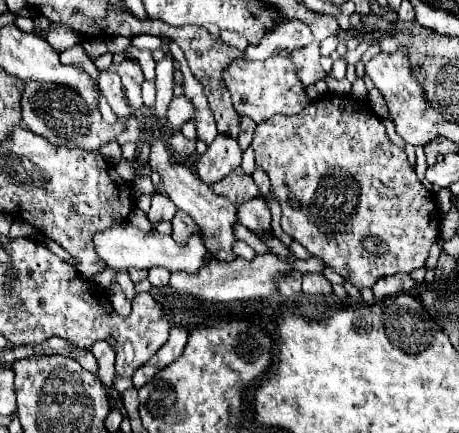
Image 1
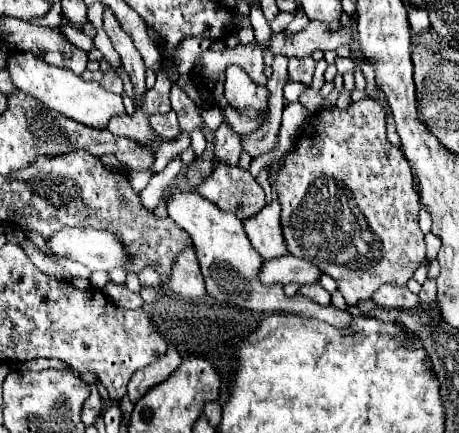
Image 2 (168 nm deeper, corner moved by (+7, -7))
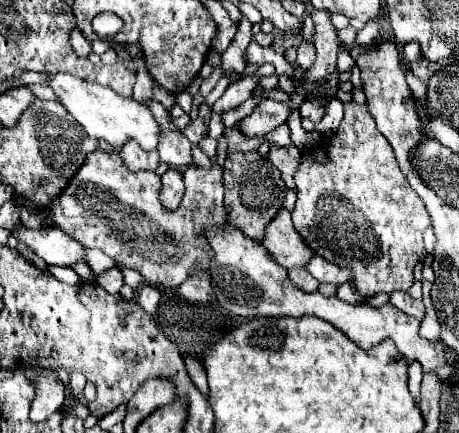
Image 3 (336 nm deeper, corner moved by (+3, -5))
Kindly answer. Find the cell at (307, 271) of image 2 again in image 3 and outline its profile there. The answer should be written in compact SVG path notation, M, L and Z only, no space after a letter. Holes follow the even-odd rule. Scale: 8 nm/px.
M314 255L306 265L308 273L318 279L320 283L332 283L332 285L340 285L344 281L350 281L350 271L348 269L340 269L338 265L322 259L320 255Z

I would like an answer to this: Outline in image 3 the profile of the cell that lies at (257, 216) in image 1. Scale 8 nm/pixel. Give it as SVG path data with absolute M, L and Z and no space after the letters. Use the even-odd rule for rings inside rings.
M282 209L270 223L264 235L264 247L274 255L276 263L292 269L302 267L308 263L308 259L314 255L308 245L302 241L298 231L292 225L290 211Z

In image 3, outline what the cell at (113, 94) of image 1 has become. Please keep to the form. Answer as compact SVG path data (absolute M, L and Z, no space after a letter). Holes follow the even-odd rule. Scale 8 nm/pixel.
M130 141L128 145L124 145L124 149L120 149L120 157L124 159L124 165L132 171L154 171L160 163L158 159L158 151L144 151L140 149L140 145L136 145L136 141Z

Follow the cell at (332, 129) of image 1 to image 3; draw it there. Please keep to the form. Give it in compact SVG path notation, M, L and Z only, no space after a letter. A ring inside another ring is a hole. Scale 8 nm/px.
M354 101L346 103L344 121L340 127L332 135L322 137L316 149L302 153L294 183L298 189L298 201L292 211L292 221L296 231L308 241L308 247L316 255L350 269L352 285L358 293L364 293L364 297L392 293L398 289L408 291L408 287L414 283L416 263L424 261L426 257L422 231L430 225L430 219L420 197L400 173L392 147L376 129L376 121L372 121L368 105Z

